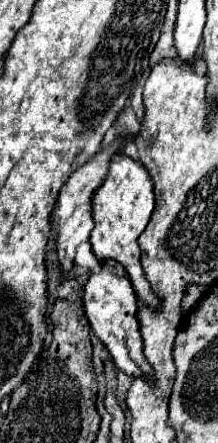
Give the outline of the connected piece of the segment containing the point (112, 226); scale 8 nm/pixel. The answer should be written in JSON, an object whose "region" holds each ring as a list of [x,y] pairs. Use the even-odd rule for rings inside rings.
{"region":[[[117,154],[111,162],[109,168],[109,176],[103,182],[103,186],[99,186],[99,190],[93,196],[93,220],[95,220],[95,228],[91,232],[91,244],[93,244],[93,252],[97,256],[97,260],[103,264],[107,260],[117,260],[119,264],[125,266],[129,280],[139,296],[141,302],[145,302],[145,306],[149,308],[159,308],[159,298],[153,292],[151,284],[147,282],[143,268],[141,268],[141,250],[137,244],[137,238],[141,236],[141,232],[145,230],[151,214],[153,214],[153,206],[155,206],[155,196],[153,196],[153,182],[151,176],[147,174],[147,170],[131,160],[125,154]]]}

